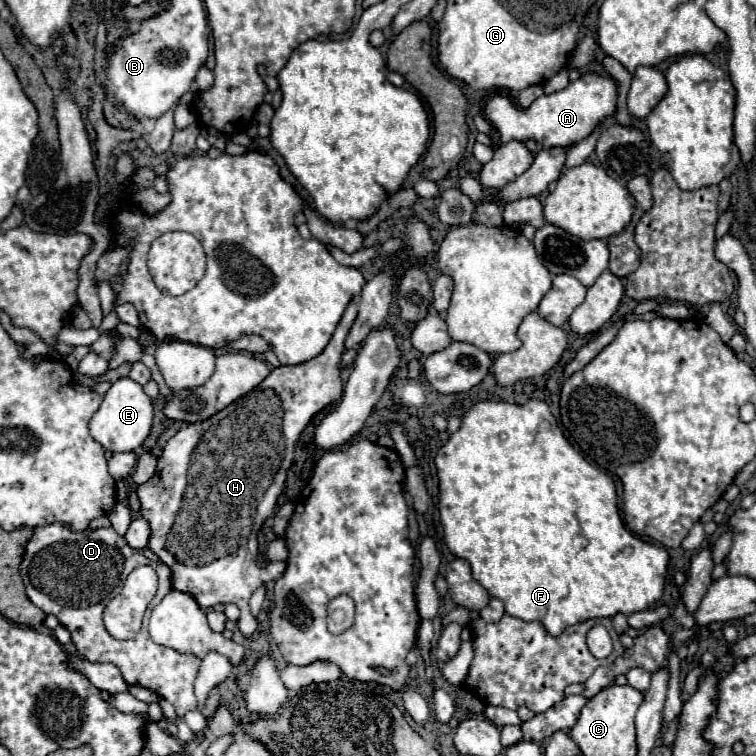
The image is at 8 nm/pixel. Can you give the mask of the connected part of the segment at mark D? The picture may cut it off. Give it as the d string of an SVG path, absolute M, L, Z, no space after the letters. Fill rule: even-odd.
M51 523L33 529L33 537L25 545L21 577L29 601L37 605L43 613L55 615L59 623L69 629L81 657L99 663L113 663L129 685L141 685L145 689L151 689L157 695L165 697L169 703L173 703L177 717L183 717L187 711L197 709L193 681L201 659L153 643L147 631L151 611L171 591L171 571L161 559L157 559L157 555L143 549L133 551L125 543L125 539L117 535L111 527L95 531L73 531L63 523ZM137 565L149 565L157 571L159 589L145 612L141 631L135 641L117 641L105 631L101 613L107 601L121 591L125 575L131 573Z

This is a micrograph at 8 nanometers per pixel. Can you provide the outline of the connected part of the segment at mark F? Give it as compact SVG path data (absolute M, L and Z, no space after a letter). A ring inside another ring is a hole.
M529 399L525 405L513 405L507 401L479 401L475 403L461 419L461 427L439 447L435 455L435 467L439 477L439 519L443 525L443 537L447 549L471 565L473 577L489 591L491 597L503 601L505 611L511 617L521 621L537 621L541 623L551 635L559 635L565 627L579 623L581 619L593 617L613 617L615 613L631 615L635 611L643 611L653 607L661 595L667 575L669 555L663 547L647 543L633 535L619 517L619 509L615 505L617 491L611 477L594 463L588 461L569 441L563 437L561 429L557 427L555 417L551 415L547 403L539 399Z

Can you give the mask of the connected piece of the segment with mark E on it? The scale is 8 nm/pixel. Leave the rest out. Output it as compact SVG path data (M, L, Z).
M123 377L111 385L111 389L105 393L101 407L95 411L95 415L89 421L89 433L91 437L101 443L103 449L111 453L125 453L135 451L143 445L151 431L153 423L153 403L151 397L145 395L143 387L139 383L133 383L133 379Z

